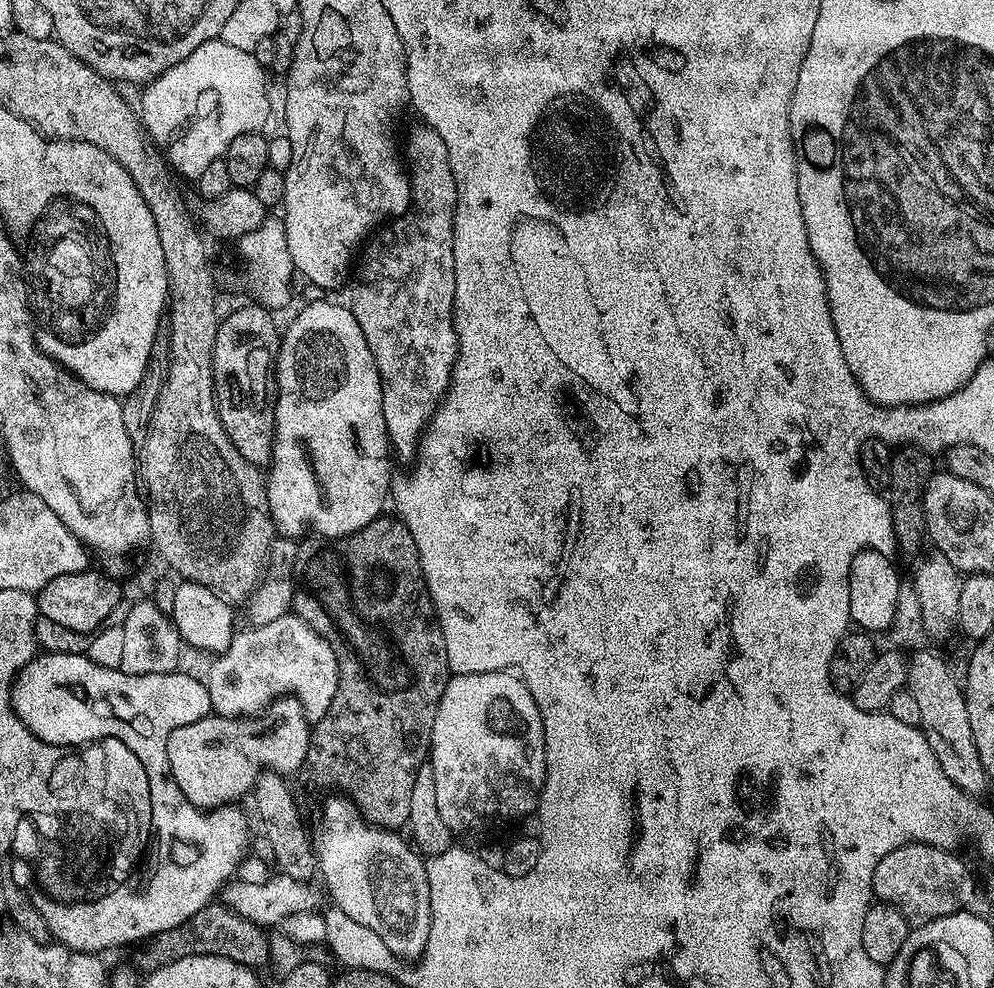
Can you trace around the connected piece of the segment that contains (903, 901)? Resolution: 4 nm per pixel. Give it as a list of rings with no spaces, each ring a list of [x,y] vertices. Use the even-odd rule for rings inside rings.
[[[907,844],[898,846],[898,850],[890,850],[874,870],[873,897],[879,903],[893,904],[912,926],[965,911],[971,905],[968,903],[978,896],[978,880],[956,854],[929,844]]]

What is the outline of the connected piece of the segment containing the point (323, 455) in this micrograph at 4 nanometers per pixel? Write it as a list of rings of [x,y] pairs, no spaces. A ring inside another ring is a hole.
[[[316,300],[313,304],[308,304],[292,321],[288,324],[288,329],[283,329],[280,338],[280,351],[276,353],[276,430],[274,433],[274,446],[272,447],[272,462],[266,472],[266,483],[268,486],[268,505],[270,506],[270,514],[275,531],[282,536],[291,536],[293,538],[304,538],[309,534],[313,536],[326,536],[335,538],[337,536],[349,536],[358,530],[362,530],[362,526],[366,526],[370,522],[374,522],[385,511],[384,503],[389,503],[390,489],[393,487],[392,480],[392,460],[390,455],[390,445],[388,443],[388,431],[386,430],[386,418],[382,414],[382,386],[380,385],[380,375],[378,374],[378,366],[374,366],[374,354],[370,354],[370,346],[366,346],[366,338],[362,334],[362,329],[358,327],[358,318],[354,318],[351,307],[340,304],[331,304],[328,300]]]

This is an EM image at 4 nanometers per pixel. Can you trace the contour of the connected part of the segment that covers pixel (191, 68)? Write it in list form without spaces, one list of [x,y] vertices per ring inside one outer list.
[[[217,38],[198,46],[194,54],[186,54],[182,62],[170,66],[170,70],[143,85],[144,93],[138,103],[140,121],[177,177],[185,176],[188,182],[194,182],[210,162],[223,157],[238,134],[259,132],[265,127],[263,124],[268,120],[268,75],[255,54],[226,46],[226,42]]]

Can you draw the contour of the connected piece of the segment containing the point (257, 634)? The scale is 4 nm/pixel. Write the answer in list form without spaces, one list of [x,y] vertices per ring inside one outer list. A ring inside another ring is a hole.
[[[289,614],[277,618],[275,622],[266,622],[245,627],[245,632],[237,631],[232,637],[230,646],[219,653],[206,675],[208,693],[212,703],[212,712],[217,716],[244,716],[261,711],[265,705],[271,704],[278,696],[293,694],[302,702],[306,718],[310,722],[318,721],[326,710],[330,710],[330,702],[334,702],[334,694],[338,690],[338,662],[334,658],[334,650],[330,650],[330,642],[322,638],[304,621],[301,616]]]

